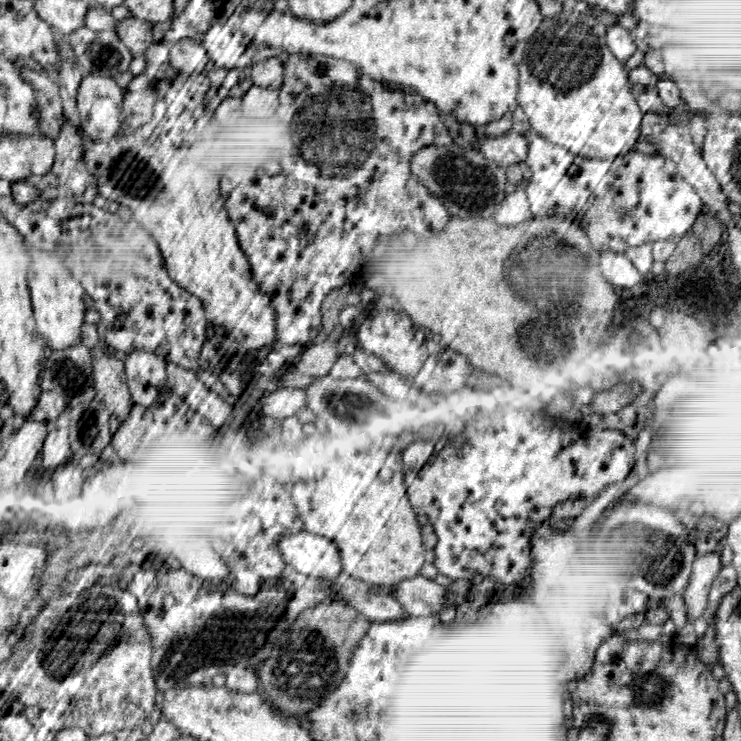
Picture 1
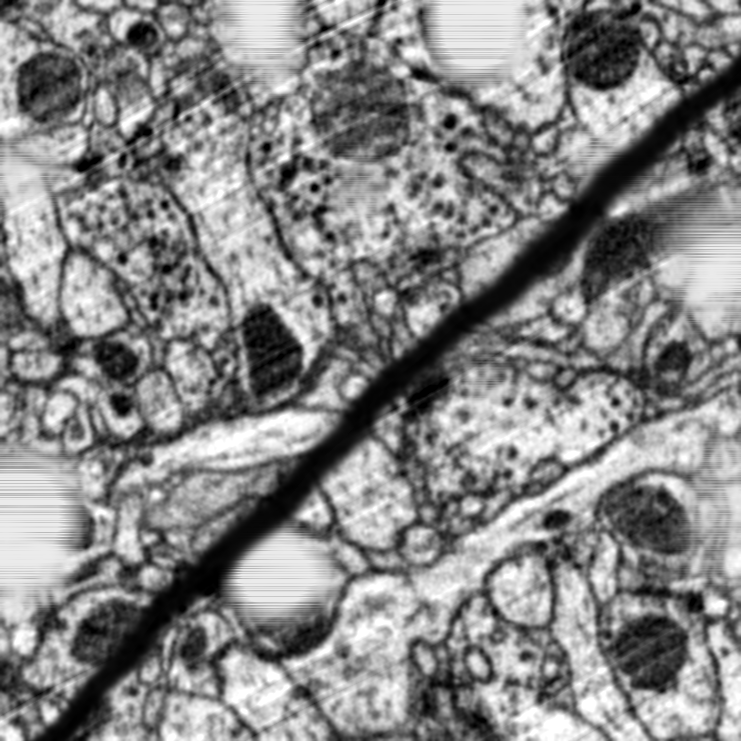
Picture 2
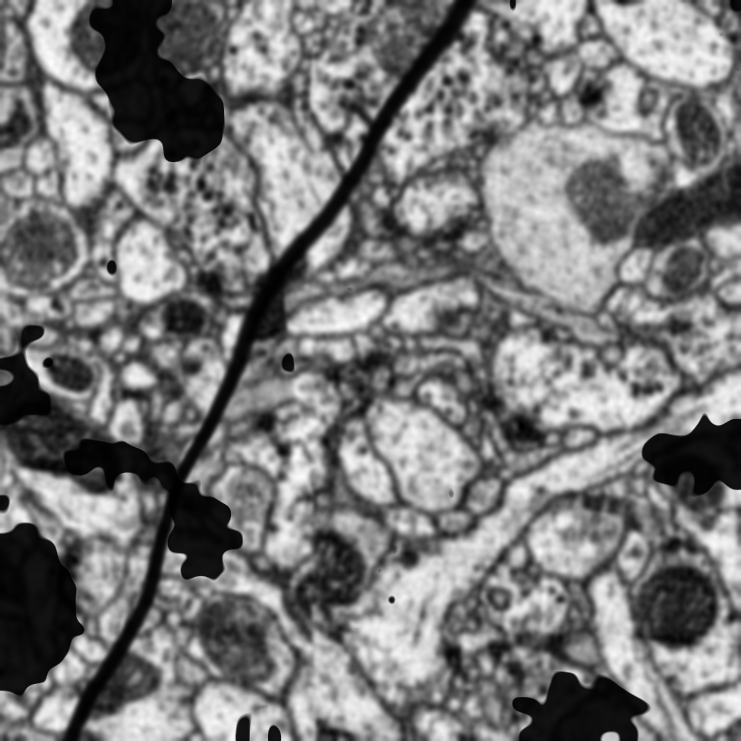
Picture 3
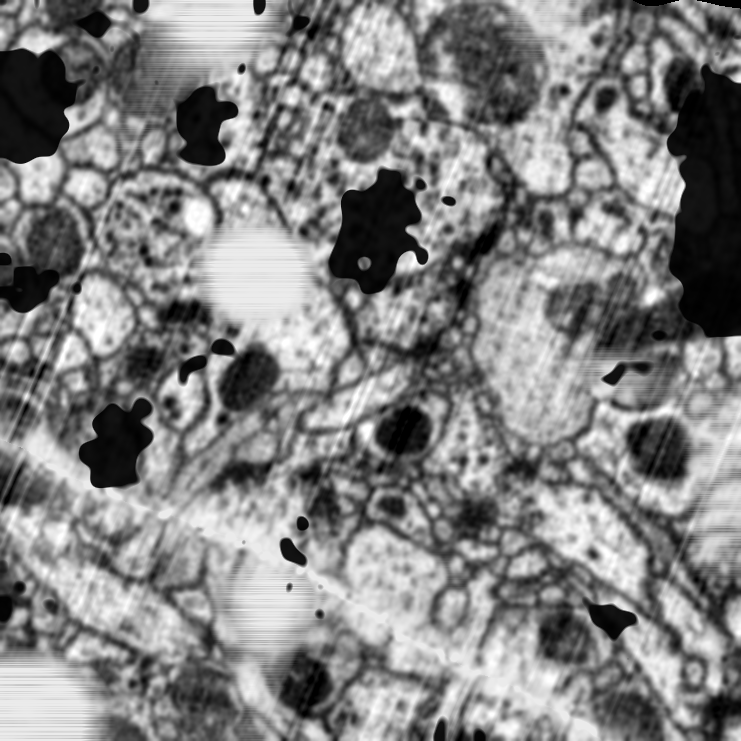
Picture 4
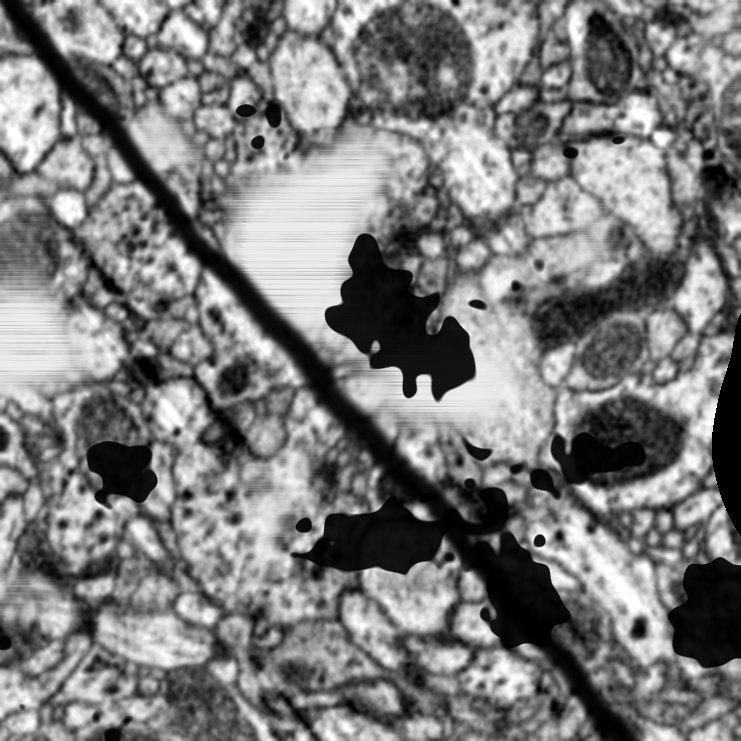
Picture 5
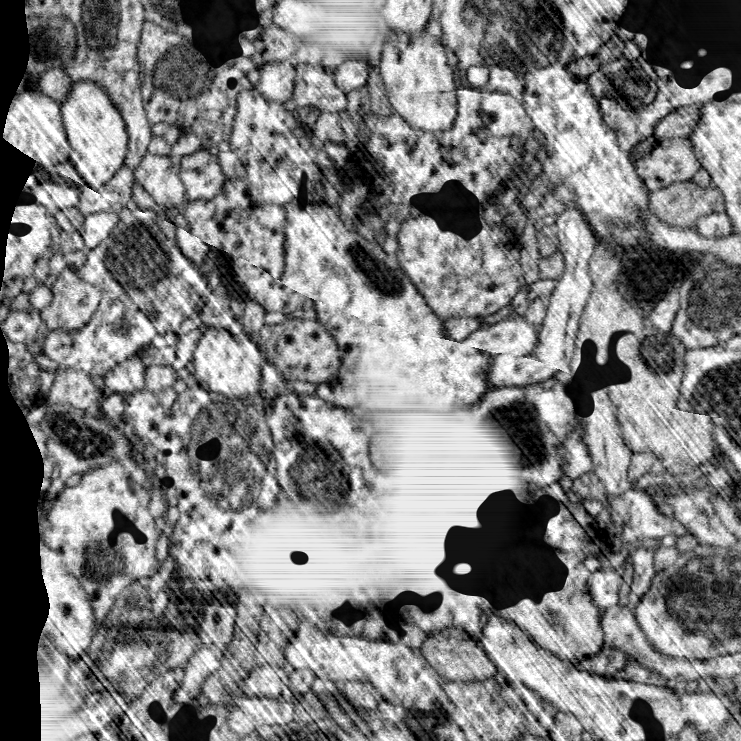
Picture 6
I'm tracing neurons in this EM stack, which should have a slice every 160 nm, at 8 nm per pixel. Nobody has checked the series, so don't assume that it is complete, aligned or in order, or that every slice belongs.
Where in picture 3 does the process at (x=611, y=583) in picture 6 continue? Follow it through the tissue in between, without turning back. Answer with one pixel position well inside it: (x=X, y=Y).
(x=486, y=494)

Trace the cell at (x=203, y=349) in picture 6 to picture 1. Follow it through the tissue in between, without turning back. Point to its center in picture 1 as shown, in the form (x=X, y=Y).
(x=59, y=300)

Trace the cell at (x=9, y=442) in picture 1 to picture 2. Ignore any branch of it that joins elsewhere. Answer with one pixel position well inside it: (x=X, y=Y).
(x=62, y=405)

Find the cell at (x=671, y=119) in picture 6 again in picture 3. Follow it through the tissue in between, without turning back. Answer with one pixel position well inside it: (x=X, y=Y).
(x=599, y=54)

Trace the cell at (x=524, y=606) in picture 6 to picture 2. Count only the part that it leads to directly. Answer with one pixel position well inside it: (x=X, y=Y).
(x=364, y=481)

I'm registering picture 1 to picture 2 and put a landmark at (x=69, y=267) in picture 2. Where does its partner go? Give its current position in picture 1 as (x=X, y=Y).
(x=45, y=291)

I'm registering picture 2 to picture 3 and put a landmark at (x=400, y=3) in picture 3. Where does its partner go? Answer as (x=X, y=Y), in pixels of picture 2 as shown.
(x=341, y=79)

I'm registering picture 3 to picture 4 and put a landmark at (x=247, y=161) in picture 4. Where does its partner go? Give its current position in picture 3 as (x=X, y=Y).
(x=288, y=113)

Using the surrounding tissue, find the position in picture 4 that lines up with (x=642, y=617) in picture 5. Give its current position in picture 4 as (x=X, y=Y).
(x=675, y=631)

